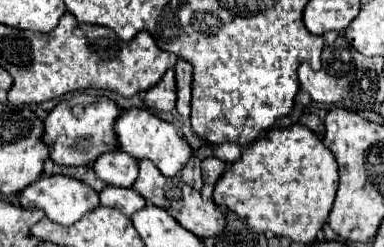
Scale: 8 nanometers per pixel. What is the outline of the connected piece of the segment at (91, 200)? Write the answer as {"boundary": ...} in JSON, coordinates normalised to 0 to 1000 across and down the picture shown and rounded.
{"boundary":[[[138,709],[138,717],[107,717],[91,741],[81,741],[70,765],[55,773],[55,830],[60,838],[96,838],[107,854],[117,854],[117,870],[154,903],[154,911],[190,911],[201,903],[216,870],[247,854],[253,838],[263,838],[258,822],[258,789],[242,757],[221,749],[216,733],[185,725],[185,717],[164,717],[164,709]]]}

